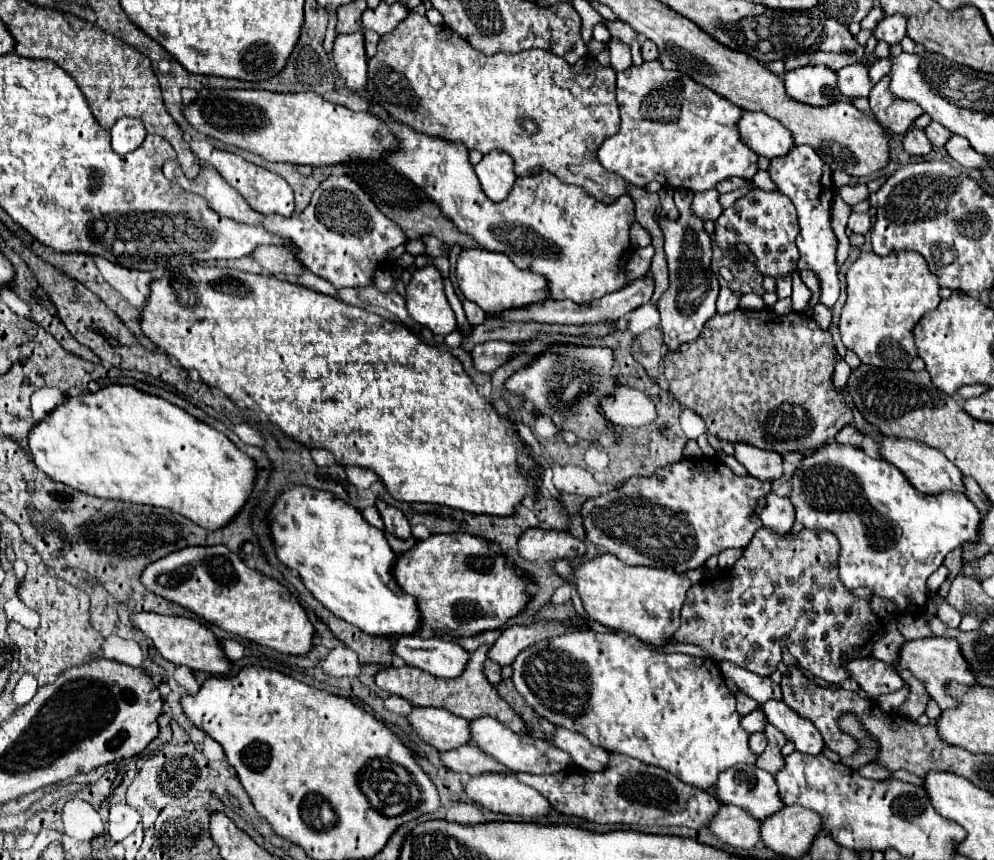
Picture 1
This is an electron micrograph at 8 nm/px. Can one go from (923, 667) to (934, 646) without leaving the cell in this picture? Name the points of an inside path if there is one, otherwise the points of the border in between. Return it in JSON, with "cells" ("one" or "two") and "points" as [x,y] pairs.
{"cells":"one","points":[[926,653]]}

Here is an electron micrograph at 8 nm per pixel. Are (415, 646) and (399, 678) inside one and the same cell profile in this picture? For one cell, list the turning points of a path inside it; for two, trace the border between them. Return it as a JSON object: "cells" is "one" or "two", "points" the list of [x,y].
{"cells":"two","points":[[406,664],[431,673],[435,677],[450,679],[460,677],[465,672],[470,656]]}

